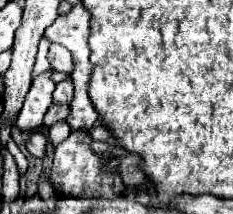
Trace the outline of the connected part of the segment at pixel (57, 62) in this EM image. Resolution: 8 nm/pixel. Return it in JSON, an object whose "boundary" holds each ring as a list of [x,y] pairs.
{"boundary":[[[51,45],[49,47],[49,63],[55,71],[63,71],[67,75],[71,75],[71,53],[67,53],[67,49],[63,49],[63,45]]]}

